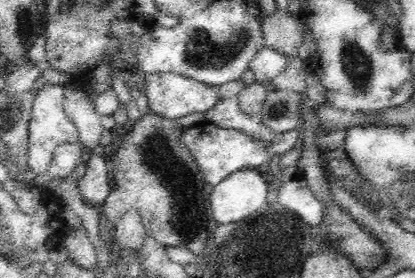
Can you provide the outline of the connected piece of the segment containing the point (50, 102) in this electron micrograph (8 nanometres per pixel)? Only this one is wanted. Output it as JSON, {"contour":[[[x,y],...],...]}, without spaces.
{"contour":[[[65,84],[48,85],[34,96],[31,116],[28,124],[28,168],[35,176],[39,176],[49,168],[54,150],[65,143],[78,142],[78,128],[76,124],[65,114]]]}

